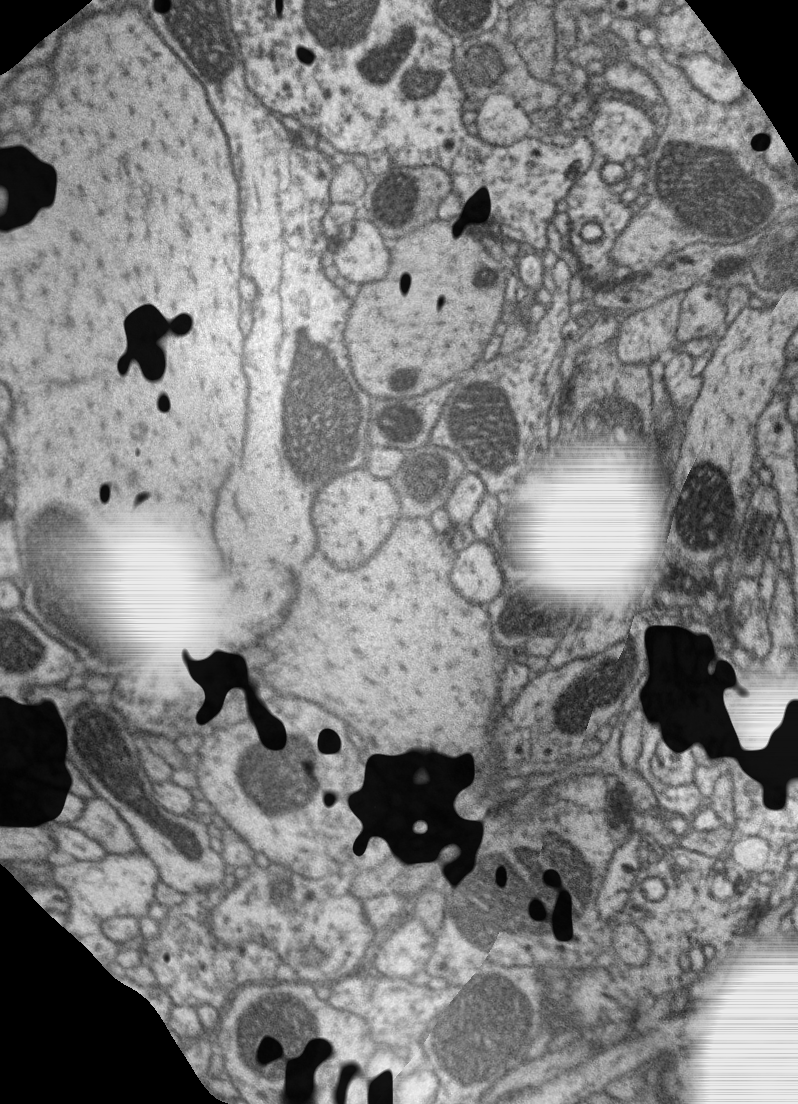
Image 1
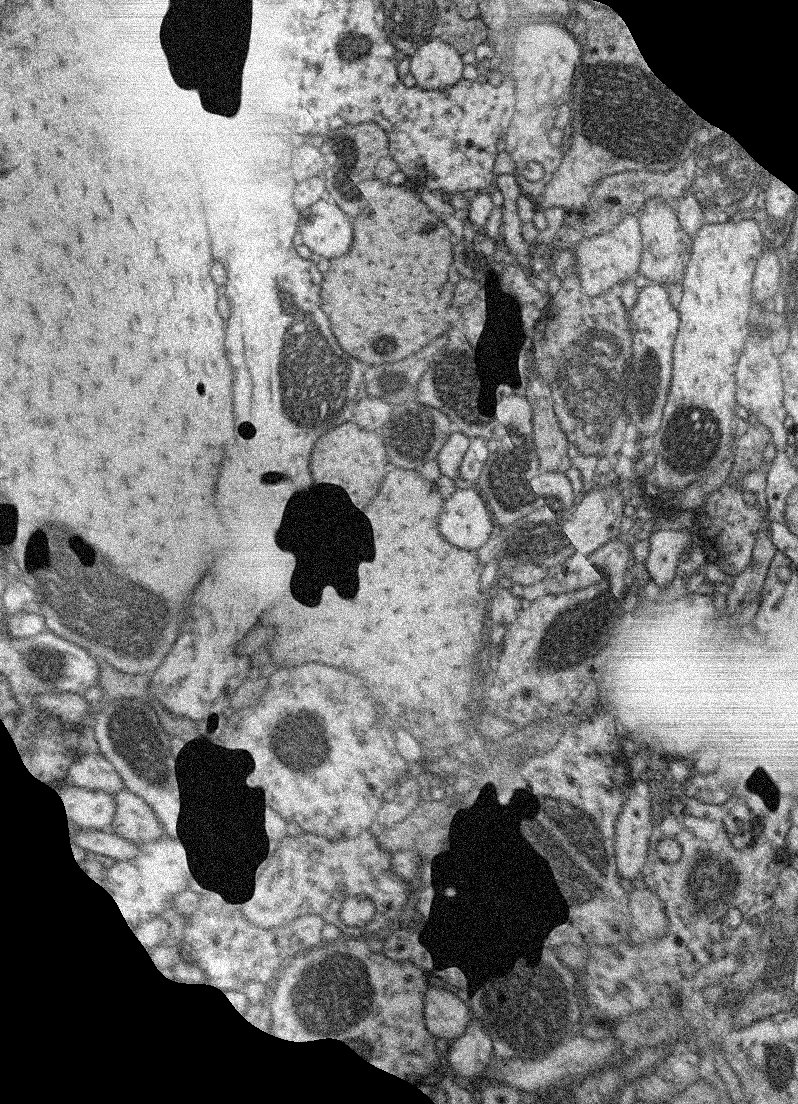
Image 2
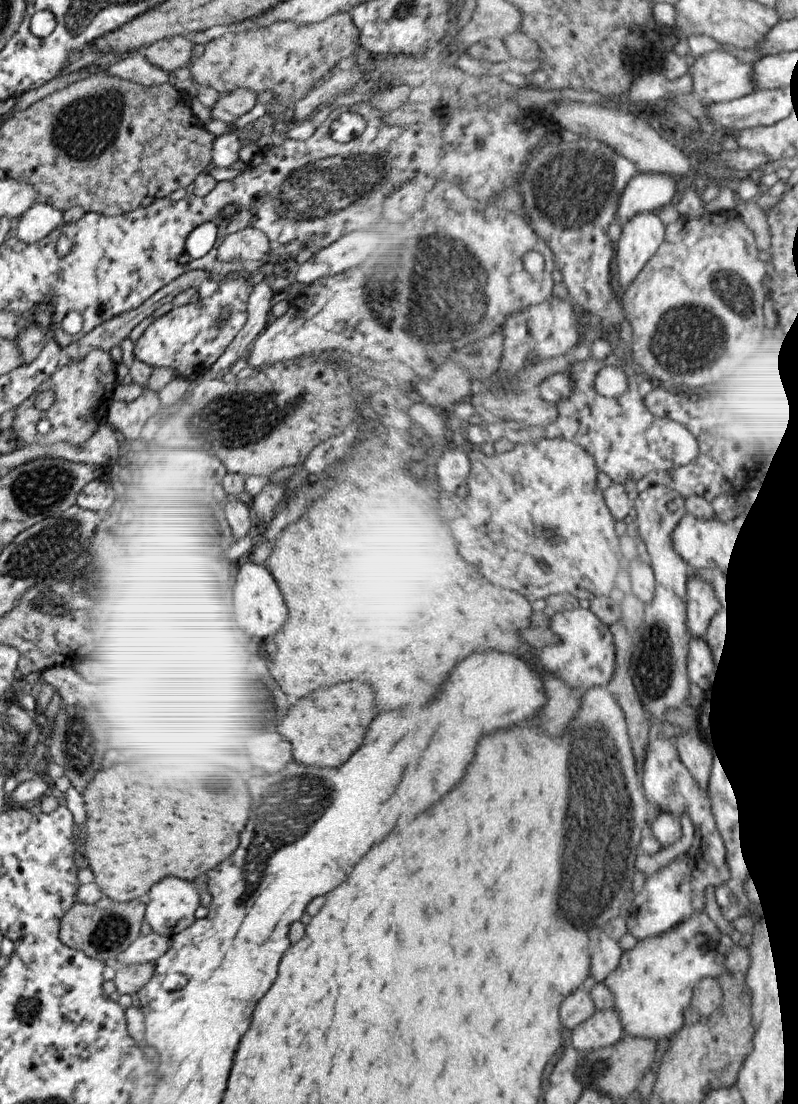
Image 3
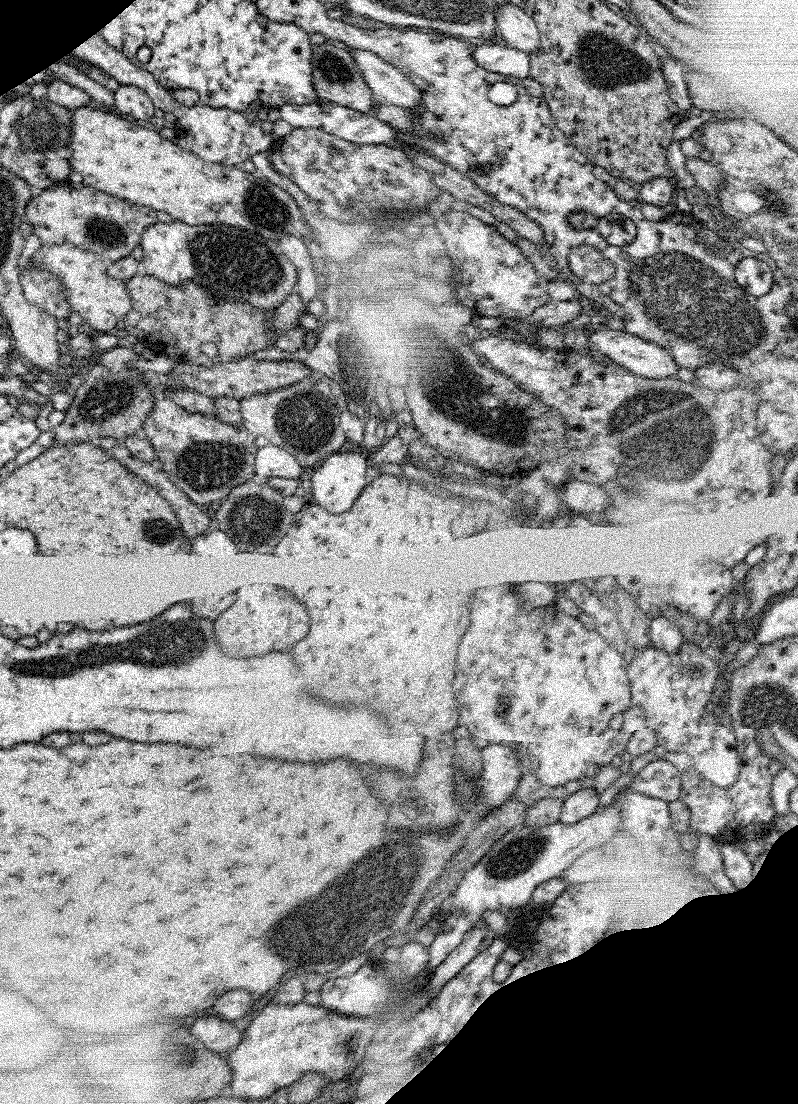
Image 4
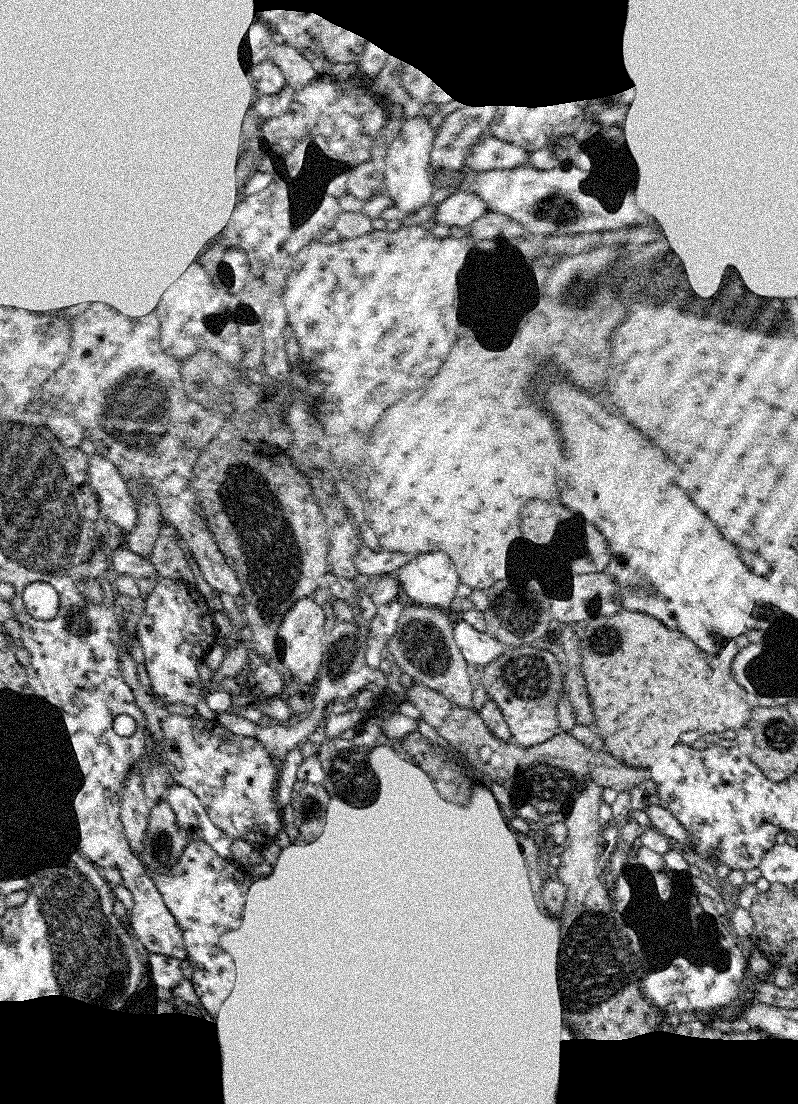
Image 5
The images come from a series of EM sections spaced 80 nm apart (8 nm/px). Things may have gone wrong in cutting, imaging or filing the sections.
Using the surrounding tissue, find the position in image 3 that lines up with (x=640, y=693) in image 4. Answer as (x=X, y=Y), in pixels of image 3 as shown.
(x=594, y=443)

